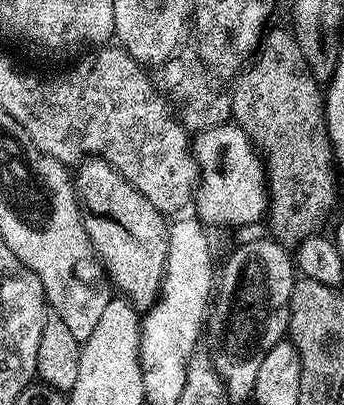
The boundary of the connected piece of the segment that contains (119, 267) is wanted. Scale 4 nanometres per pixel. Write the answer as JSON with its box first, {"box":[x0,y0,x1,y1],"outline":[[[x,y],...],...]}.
{"box":[75,159,170,311],"outline":[[[89,159],[77,171],[75,188],[85,218],[85,230],[93,250],[97,252],[97,258],[105,267],[112,288],[139,311],[149,310],[161,296],[165,280],[170,222],[165,214],[107,162]]]}

